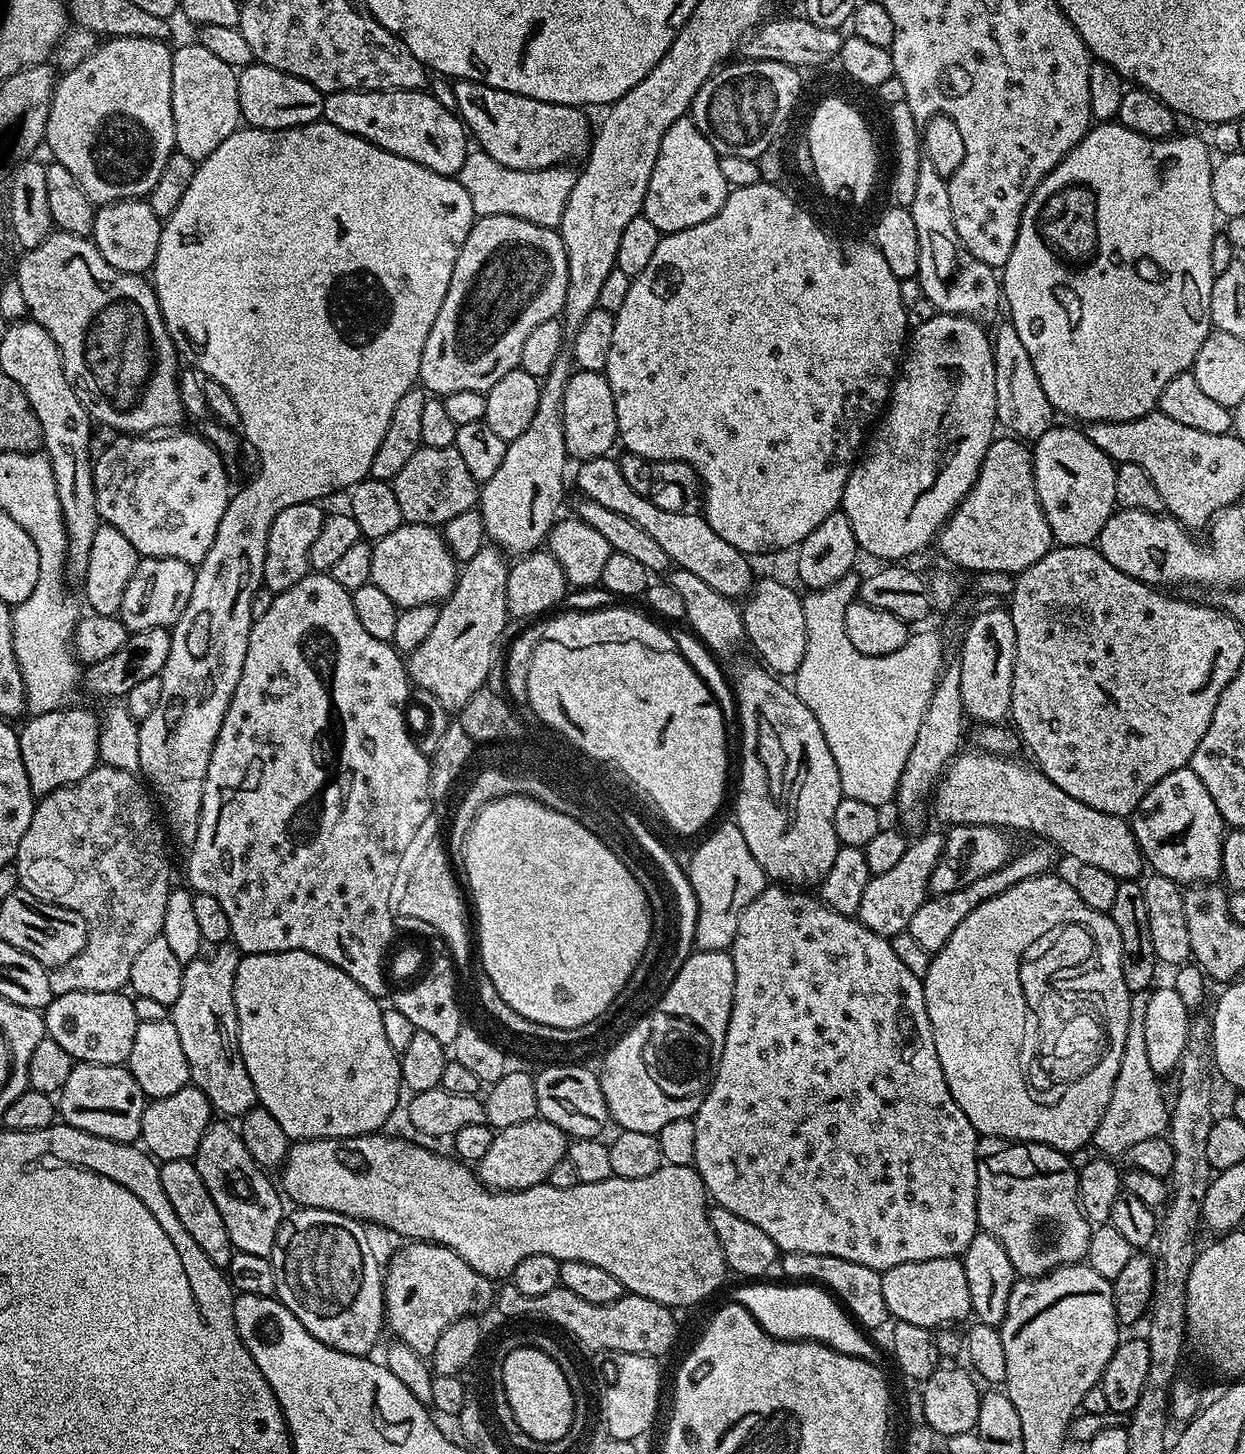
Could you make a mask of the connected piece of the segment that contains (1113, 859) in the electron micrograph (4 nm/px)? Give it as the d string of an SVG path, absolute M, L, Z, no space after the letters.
M967 750L961 751L959 755L953 759L952 763L944 770L944 775L935 786L935 789L930 797L930 808L936 811L936 816L940 820L945 820L945 825L951 826L954 824L990 824L994 828L1001 830L1013 830L1017 828L1020 832L1034 832L1035 837L1041 838L1043 841L1055 846L1061 853L1065 852L1070 859L1076 860L1077 865L1085 864L1086 866L1098 866L1098 870L1106 870L1106 874L1114 874L1116 879L1121 880L1136 880L1139 877L1140 871L1145 871L1144 855L1140 852L1140 847L1136 845L1136 839L1132 833L1131 823L1125 817L1115 816L1114 814L1106 814L1102 810L1094 810L1094 806L1086 806L1086 802L1078 802L1078 798L1070 798L1070 794L1066 794L1066 790L1058 790L1058 786L1054 786L1054 782L1050 782L1050 778L1046 778L1035 767L1029 766L1027 763L1019 764L1016 758L1006 756L995 756L992 752L983 750Z

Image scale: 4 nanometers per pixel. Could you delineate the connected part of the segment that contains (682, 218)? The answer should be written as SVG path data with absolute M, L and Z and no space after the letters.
M691 115L678 118L662 138L654 174L646 190L642 215L658 226L661 234L681 232L714 218L726 202L730 187L719 166L721 156L706 142Z

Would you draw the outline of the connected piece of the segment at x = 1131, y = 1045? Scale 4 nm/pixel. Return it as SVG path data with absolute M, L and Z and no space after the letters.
M1133 992L1130 1006L1130 1026L1126 1030L1126 1046L1122 1046L1122 1062L1118 1062L1118 1078L1114 1078L1114 1090L1110 1090L1110 1102L1106 1102L1106 1110L1094 1130L1090 1144L1096 1147L1101 1157L1123 1157L1137 1142L1145 1138L1164 1136L1168 1131L1168 1118L1170 1104L1164 1101L1164 1092L1160 1089L1161 1081L1150 1070L1150 1057L1146 1055L1146 1038L1142 1034L1142 1025L1146 1022L1146 1006L1148 1005L1148 992Z

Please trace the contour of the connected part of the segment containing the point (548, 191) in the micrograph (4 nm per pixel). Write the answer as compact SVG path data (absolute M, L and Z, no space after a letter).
M472 150L456 178L470 195L477 217L506 214L508 217L534 222L535 225L557 229L562 214L565 213L566 199L574 188L577 173L566 166L544 168L542 171L510 170L485 152Z

